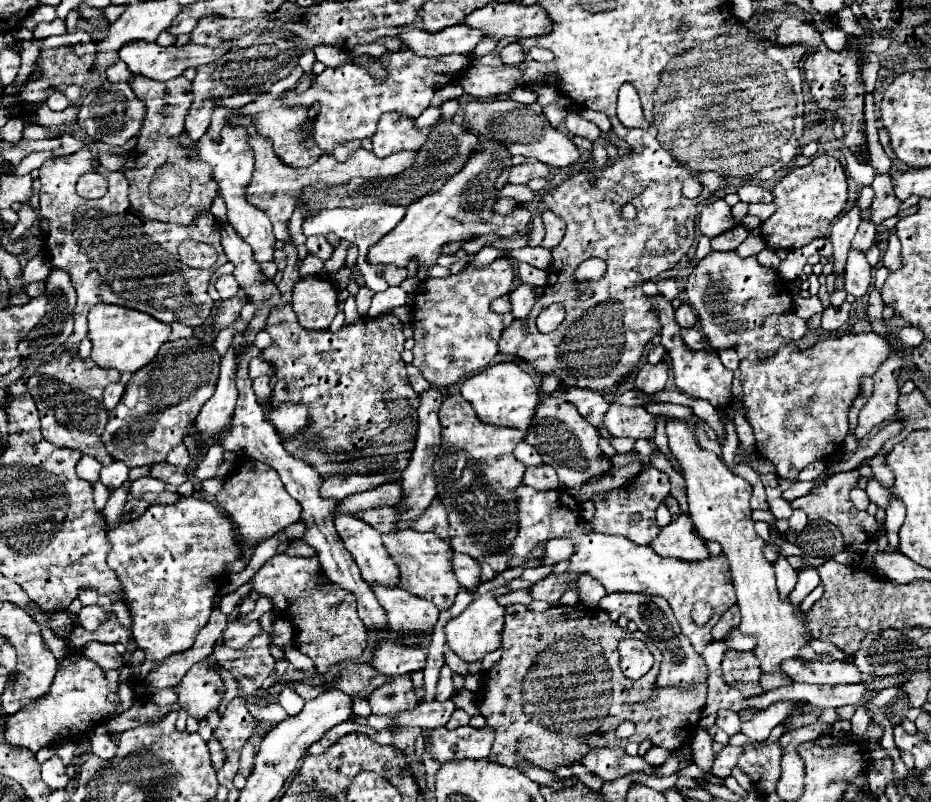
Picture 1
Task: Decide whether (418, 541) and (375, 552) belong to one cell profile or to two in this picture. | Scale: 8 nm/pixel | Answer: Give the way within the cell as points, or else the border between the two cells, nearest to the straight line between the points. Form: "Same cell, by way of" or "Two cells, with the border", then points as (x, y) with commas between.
Two cells, with the border (381, 533), (384, 548), (386, 548), (388, 554), (390, 555), (390, 558), (396, 563), (396, 566), (399, 570), (398, 585)

